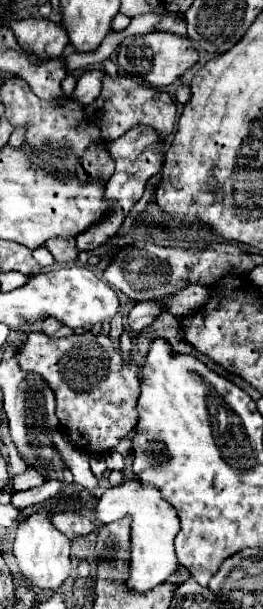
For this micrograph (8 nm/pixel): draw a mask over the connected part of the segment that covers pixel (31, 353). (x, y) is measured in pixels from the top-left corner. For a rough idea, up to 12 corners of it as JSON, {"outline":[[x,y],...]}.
{"outline":[[32,332],[18,362],[64,434],[106,456],[134,430],[138,366],[108,334]]}

